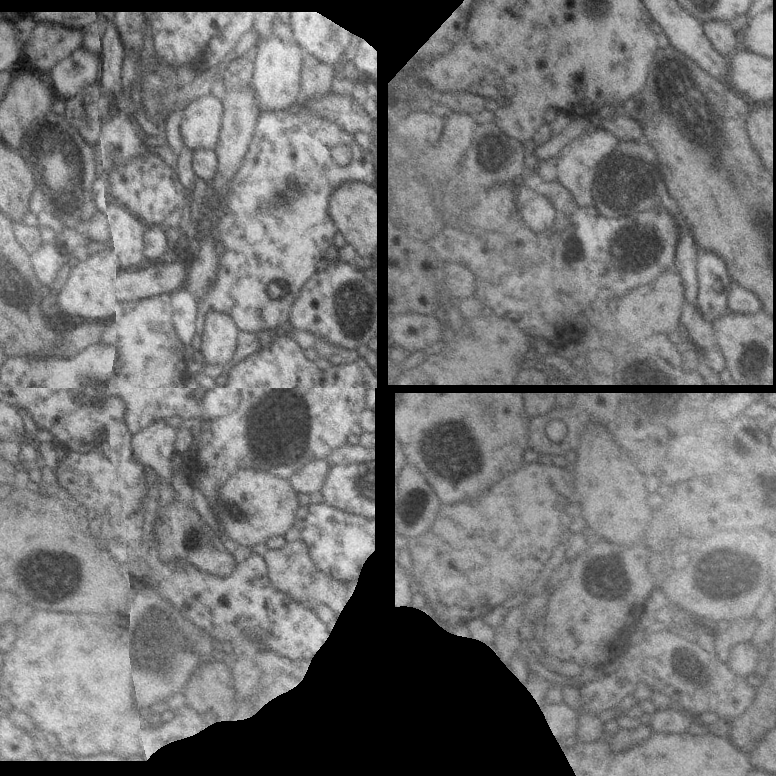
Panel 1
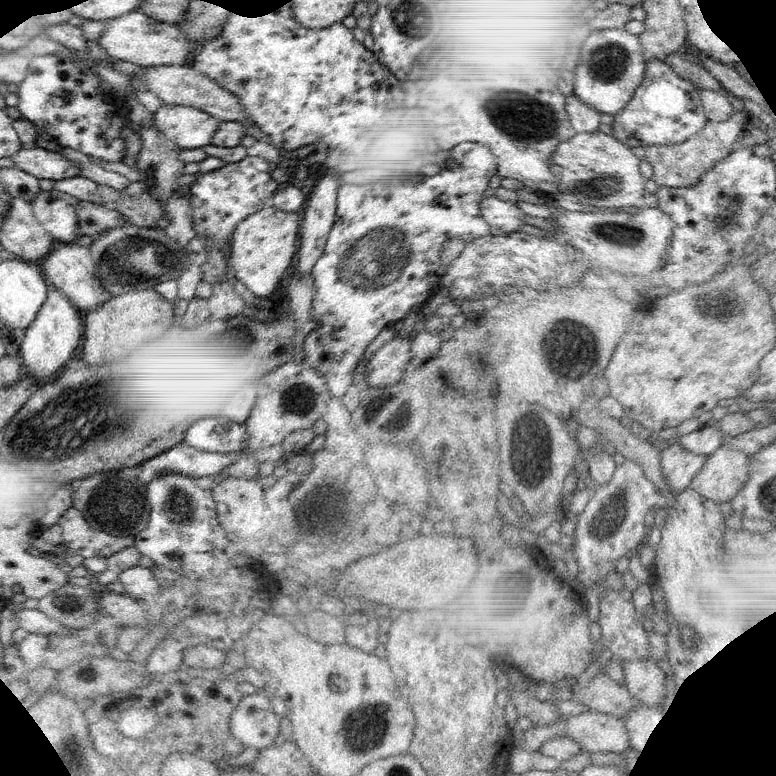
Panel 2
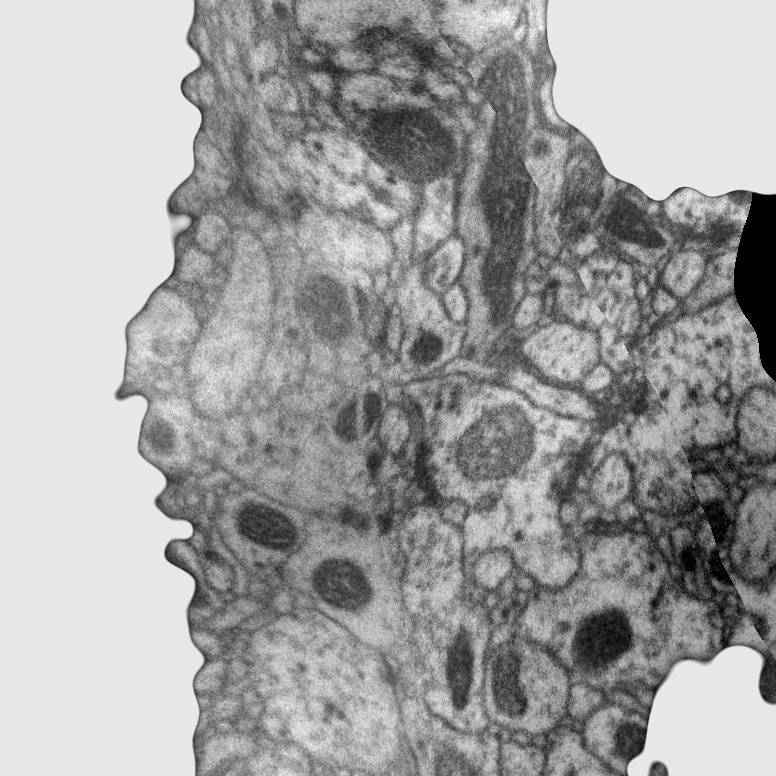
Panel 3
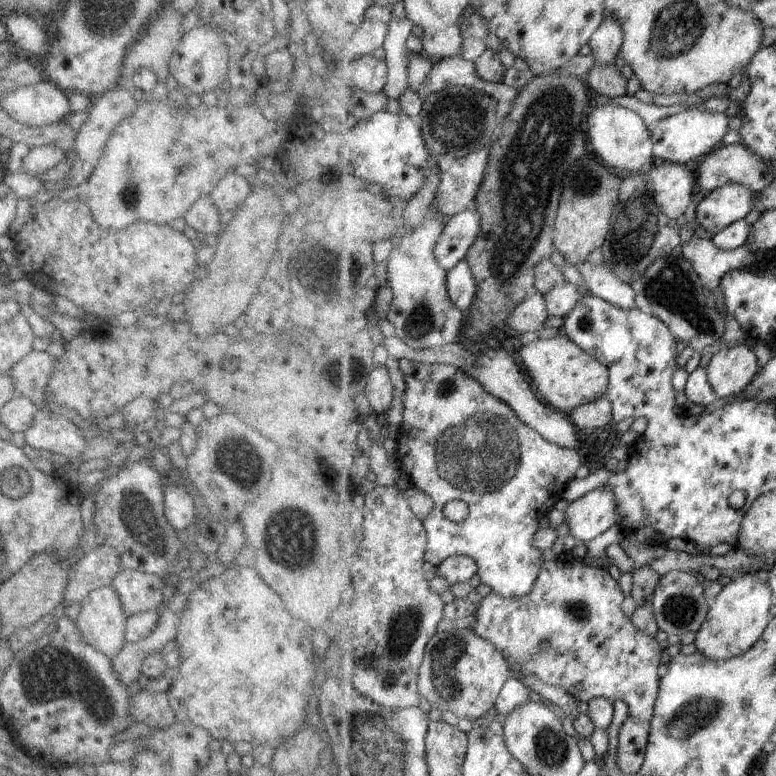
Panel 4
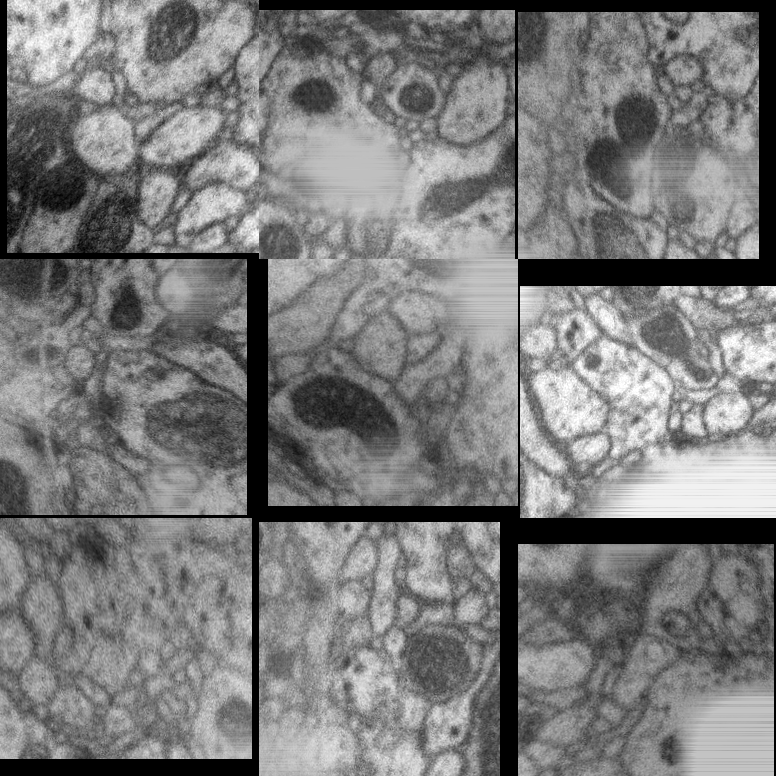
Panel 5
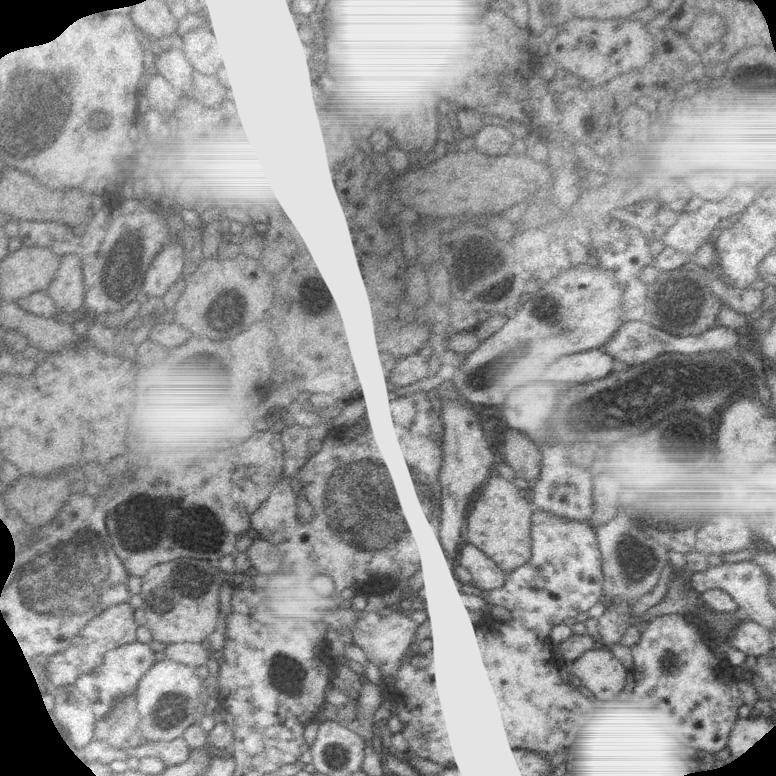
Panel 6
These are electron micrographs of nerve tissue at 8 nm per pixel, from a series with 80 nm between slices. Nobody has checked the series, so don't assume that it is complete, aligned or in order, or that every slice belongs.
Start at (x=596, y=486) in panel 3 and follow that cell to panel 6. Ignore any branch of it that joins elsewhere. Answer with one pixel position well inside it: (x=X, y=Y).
(x=385, y=639)

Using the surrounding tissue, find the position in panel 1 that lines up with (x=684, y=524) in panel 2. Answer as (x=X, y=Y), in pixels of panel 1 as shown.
(x=710, y=760)

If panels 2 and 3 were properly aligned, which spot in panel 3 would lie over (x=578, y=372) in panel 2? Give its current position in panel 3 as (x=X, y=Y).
(x=322, y=588)

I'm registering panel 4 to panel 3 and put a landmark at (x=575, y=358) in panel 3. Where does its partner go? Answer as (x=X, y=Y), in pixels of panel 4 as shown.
(x=577, y=386)

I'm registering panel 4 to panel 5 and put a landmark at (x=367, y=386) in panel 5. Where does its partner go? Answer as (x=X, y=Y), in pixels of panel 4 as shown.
(x=89, y=657)

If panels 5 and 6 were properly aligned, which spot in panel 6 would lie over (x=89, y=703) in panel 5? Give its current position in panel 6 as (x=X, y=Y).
(x=167, y=146)

